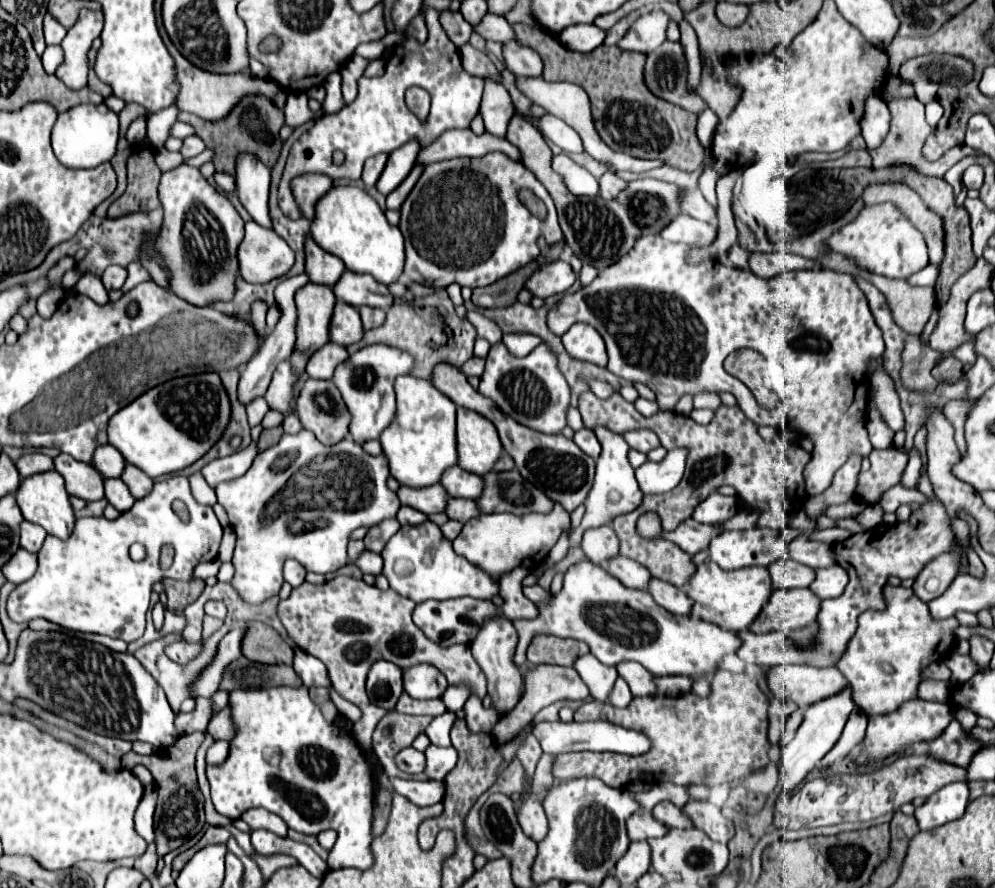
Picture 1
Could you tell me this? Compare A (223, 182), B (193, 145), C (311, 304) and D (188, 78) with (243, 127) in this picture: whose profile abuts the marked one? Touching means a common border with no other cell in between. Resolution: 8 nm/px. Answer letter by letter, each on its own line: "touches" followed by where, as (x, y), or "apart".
A: touches (224, 172)
B: touches (201, 140)
C: apart
D: touches (229, 109)

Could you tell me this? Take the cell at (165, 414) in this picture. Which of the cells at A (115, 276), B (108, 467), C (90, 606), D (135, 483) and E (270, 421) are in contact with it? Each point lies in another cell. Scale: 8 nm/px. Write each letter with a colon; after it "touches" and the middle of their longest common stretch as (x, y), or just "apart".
A: apart
B: touches (118, 450)
C: touches (166, 475)
D: touches (140, 469)
E: apart

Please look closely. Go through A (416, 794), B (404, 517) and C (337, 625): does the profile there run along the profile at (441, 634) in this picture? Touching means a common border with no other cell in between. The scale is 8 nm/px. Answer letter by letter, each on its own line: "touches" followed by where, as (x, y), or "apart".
A: apart
B: apart
C: touches (427, 636)

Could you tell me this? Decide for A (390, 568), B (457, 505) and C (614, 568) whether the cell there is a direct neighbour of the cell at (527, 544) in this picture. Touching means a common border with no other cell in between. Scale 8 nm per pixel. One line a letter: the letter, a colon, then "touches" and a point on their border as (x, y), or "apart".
A: touches (473, 564)
B: touches (472, 518)
C: apart

